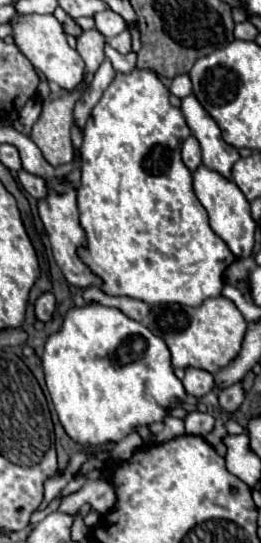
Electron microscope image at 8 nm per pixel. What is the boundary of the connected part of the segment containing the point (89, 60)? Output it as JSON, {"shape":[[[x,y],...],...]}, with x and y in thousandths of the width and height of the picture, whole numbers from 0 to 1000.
{"shape":[[[326,55],[303,70],[295,70],[295,96],[310,99],[310,107],[326,110],[326,147],[318,155],[333,158],[364,136],[364,129],[387,122],[387,114],[402,110],[395,99],[395,85],[402,85],[402,66],[379,55]]]}

